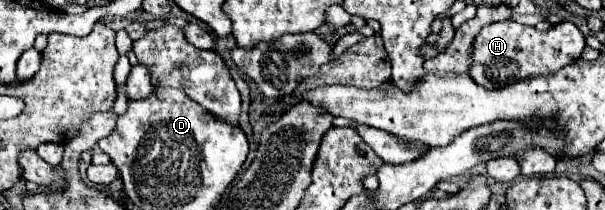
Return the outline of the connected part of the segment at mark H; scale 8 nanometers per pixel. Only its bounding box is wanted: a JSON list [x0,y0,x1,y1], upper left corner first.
[469,20,585,88]

